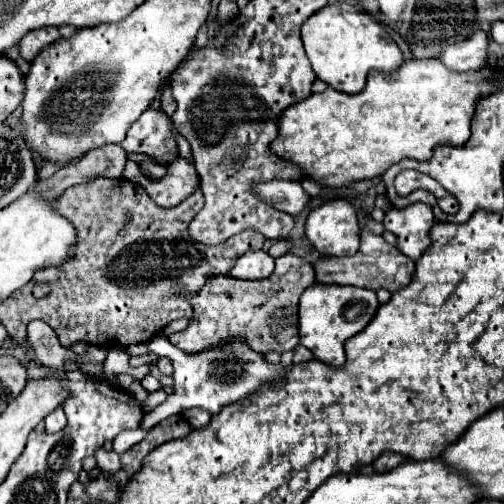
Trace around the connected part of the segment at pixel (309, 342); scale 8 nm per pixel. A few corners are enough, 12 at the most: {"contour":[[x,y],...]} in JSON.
{"contour":[[312,284],[298,334],[316,360],[344,364],[344,342],[378,310],[376,292]]}

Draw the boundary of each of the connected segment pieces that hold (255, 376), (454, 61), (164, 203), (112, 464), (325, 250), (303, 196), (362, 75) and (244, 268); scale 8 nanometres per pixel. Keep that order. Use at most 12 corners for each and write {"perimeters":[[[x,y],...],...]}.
{"perimeters":[[[232,336],[196,354],[152,338],[172,360],[174,396],[144,416],[146,430],[172,414],[214,416],[268,382],[286,366]],[[486,32],[446,46],[440,60],[460,72],[486,66]],[[182,156],[166,176],[147,179],[128,160],[122,178],[144,186],[162,208],[180,204],[198,188],[194,164]],[[96,452],[98,468],[104,472],[120,470],[116,452]],[[346,200],[314,208],[306,238],[324,256],[360,246],[356,208]],[[272,180],[254,190],[290,216],[310,202],[300,182]],[[344,2],[302,26],[312,70],[334,90],[362,92],[370,70],[404,54],[366,12]],[[264,250],[238,258],[230,276],[242,280],[268,278],[274,260]]]}

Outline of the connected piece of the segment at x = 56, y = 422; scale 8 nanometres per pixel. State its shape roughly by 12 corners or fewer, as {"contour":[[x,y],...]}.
{"contour":[[62,408],[44,418],[48,434],[62,430],[66,424]]}

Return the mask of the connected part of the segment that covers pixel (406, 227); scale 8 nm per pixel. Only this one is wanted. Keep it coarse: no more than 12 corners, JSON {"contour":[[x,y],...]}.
{"contour":[[428,204],[390,208],[384,228],[408,258],[432,244],[436,224]]}

